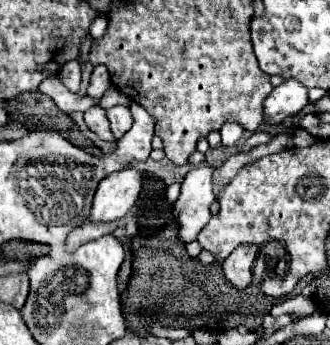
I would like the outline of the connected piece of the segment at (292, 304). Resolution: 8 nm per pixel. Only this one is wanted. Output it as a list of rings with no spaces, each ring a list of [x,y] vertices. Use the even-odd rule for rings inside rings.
[[[298,294],[298,296],[292,296],[292,298],[288,298],[288,300],[284,300],[284,302],[276,304],[276,306],[272,306],[272,310],[270,310],[272,316],[290,314],[290,312],[298,312],[298,314],[310,316],[310,314],[314,314],[314,304],[312,304],[310,298]]]

